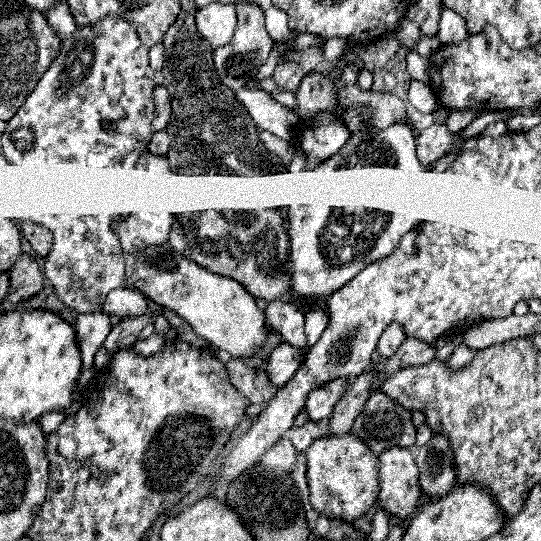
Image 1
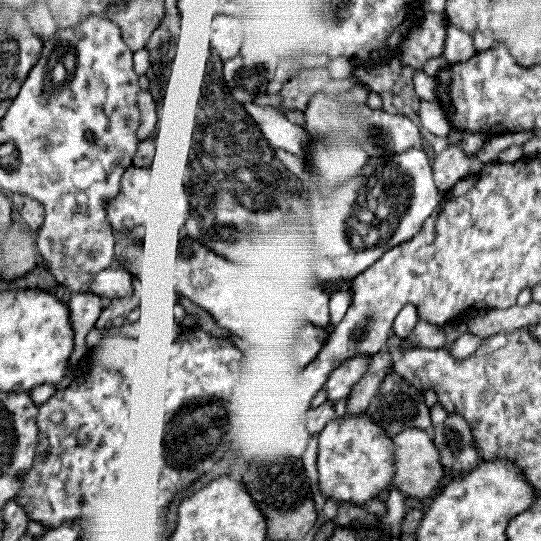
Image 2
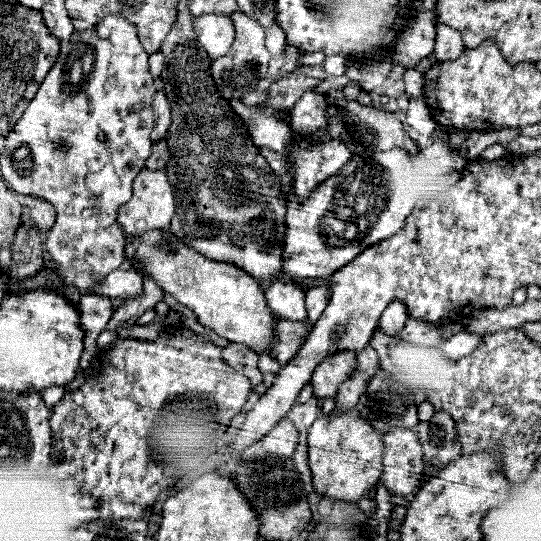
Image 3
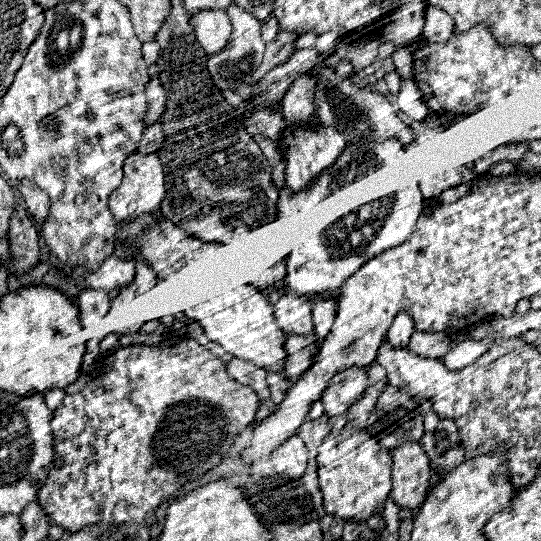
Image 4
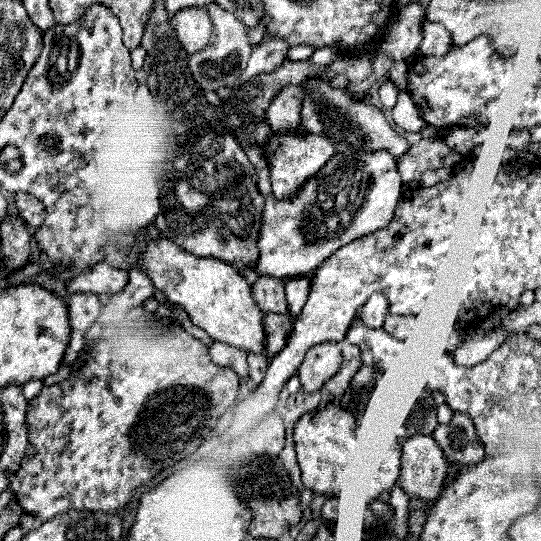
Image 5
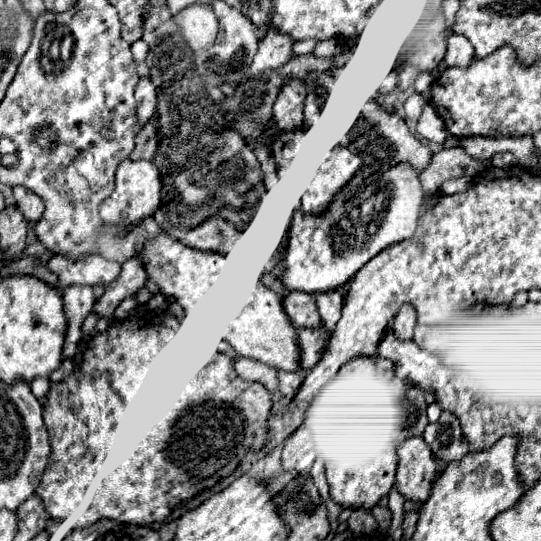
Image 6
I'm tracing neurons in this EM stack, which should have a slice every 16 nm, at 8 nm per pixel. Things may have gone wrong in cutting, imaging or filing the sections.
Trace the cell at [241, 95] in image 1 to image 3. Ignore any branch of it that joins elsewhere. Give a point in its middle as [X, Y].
[266, 132]

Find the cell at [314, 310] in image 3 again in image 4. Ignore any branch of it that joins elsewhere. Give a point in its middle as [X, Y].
[324, 312]

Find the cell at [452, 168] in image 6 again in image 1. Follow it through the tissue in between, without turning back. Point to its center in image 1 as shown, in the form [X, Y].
[436, 142]

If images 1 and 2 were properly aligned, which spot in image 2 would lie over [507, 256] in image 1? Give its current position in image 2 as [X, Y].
[522, 238]

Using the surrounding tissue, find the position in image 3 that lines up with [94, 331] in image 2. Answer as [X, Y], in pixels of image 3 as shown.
[105, 333]

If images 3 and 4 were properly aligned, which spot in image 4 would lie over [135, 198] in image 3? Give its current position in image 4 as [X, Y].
[126, 181]

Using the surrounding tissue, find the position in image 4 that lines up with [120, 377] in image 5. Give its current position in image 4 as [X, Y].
[138, 386]

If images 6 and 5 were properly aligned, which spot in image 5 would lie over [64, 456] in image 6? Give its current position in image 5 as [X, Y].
[42, 451]

